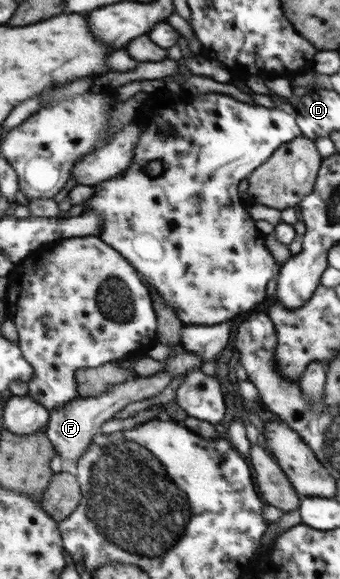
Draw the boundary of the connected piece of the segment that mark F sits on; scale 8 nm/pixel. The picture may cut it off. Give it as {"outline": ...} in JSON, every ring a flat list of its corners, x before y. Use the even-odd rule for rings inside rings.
{"outline":[[176,349,172,352,168,359,164,370,154,373,152,376,143,377,136,376,135,379,127,381,127,383,119,383,109,391,101,393,99,396,82,398,78,395,73,401,59,406,53,412,48,413,48,422,45,425,45,435,52,442,53,447,58,451,59,457,69,459,69,461,77,461,92,441,92,437,99,433,101,423,105,423,108,419,112,419,117,411,123,409,125,405,133,403,134,401,143,401,148,397,153,397,157,393,161,393,164,387,179,375,199,369,202,364,201,359,193,353,184,353,183,350]]}

